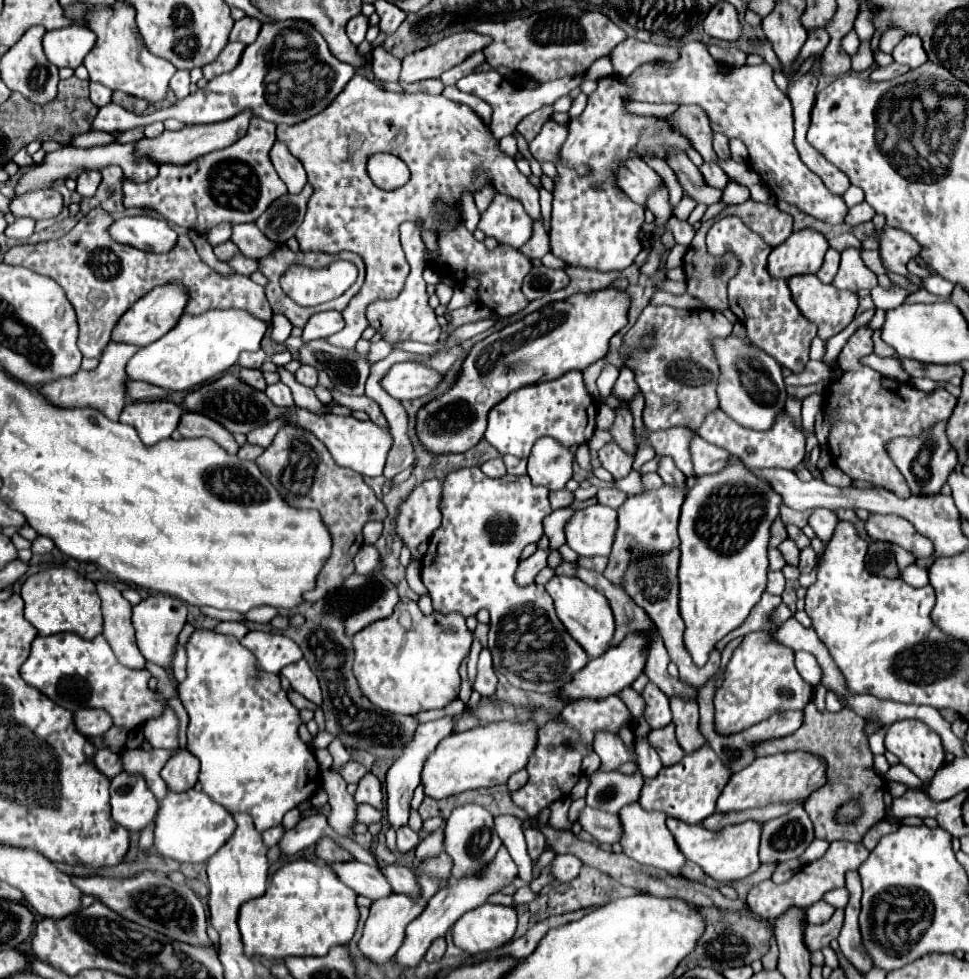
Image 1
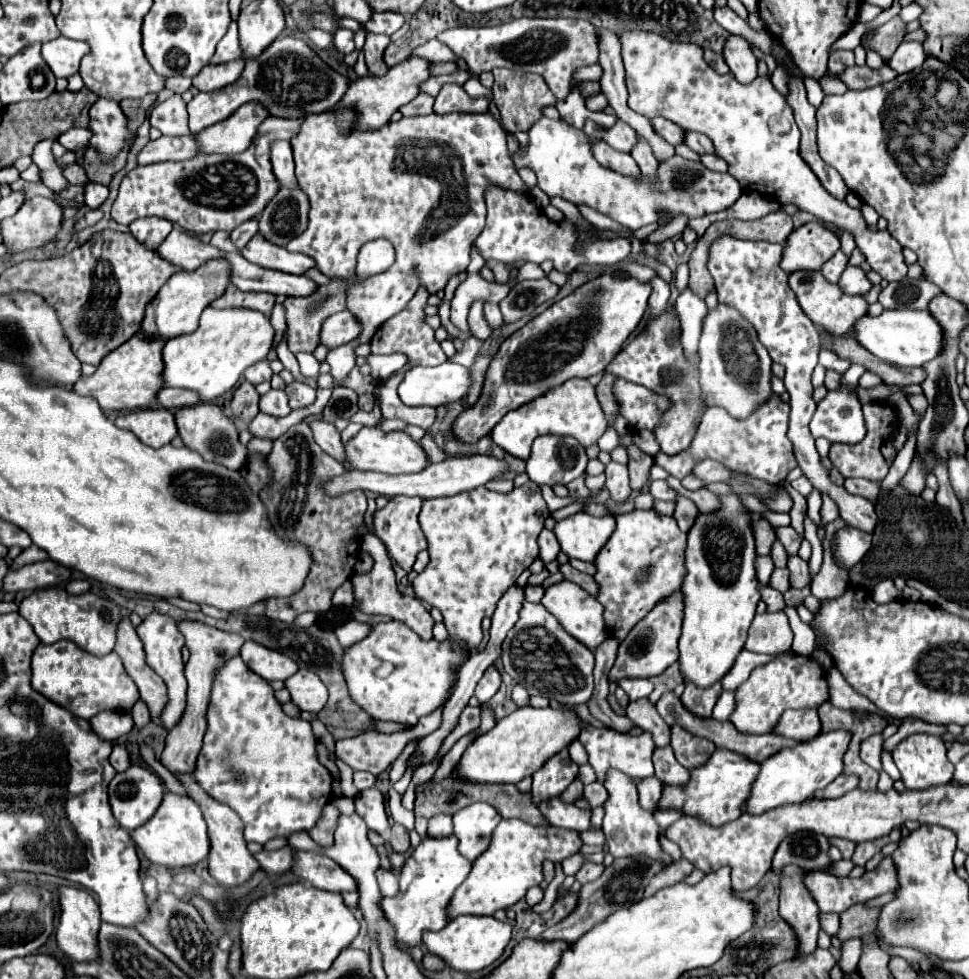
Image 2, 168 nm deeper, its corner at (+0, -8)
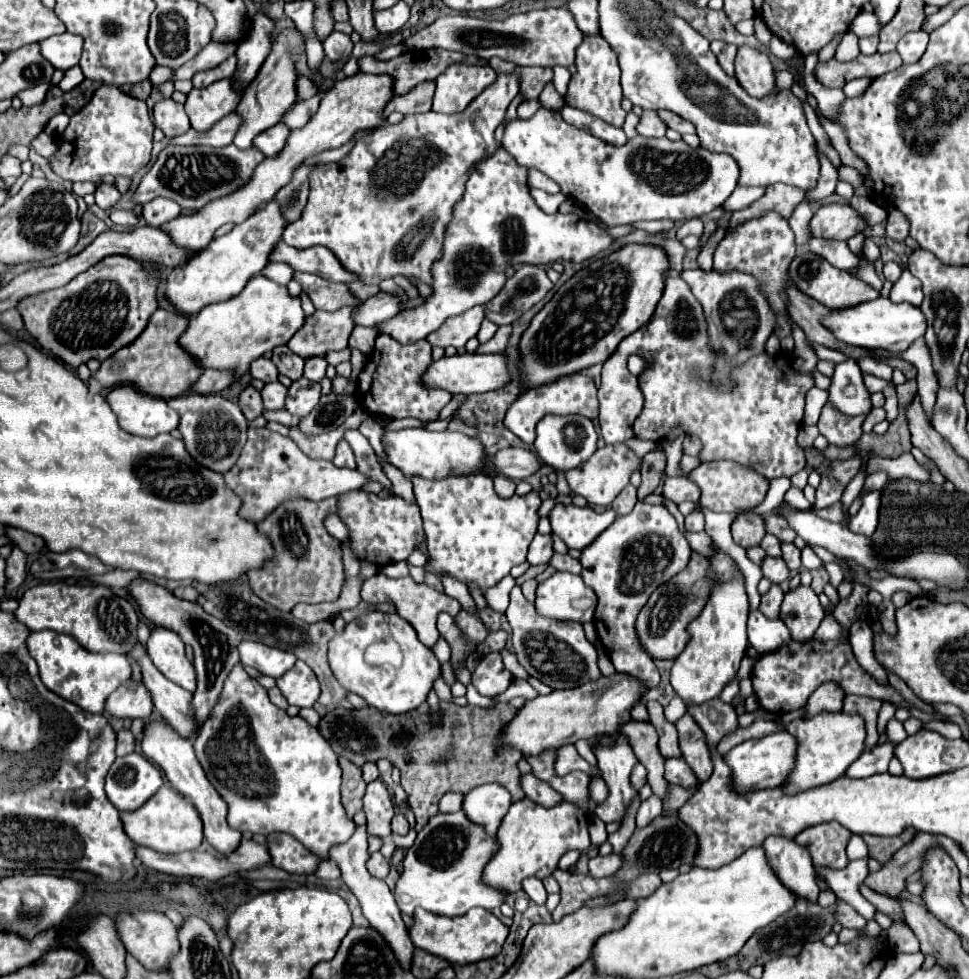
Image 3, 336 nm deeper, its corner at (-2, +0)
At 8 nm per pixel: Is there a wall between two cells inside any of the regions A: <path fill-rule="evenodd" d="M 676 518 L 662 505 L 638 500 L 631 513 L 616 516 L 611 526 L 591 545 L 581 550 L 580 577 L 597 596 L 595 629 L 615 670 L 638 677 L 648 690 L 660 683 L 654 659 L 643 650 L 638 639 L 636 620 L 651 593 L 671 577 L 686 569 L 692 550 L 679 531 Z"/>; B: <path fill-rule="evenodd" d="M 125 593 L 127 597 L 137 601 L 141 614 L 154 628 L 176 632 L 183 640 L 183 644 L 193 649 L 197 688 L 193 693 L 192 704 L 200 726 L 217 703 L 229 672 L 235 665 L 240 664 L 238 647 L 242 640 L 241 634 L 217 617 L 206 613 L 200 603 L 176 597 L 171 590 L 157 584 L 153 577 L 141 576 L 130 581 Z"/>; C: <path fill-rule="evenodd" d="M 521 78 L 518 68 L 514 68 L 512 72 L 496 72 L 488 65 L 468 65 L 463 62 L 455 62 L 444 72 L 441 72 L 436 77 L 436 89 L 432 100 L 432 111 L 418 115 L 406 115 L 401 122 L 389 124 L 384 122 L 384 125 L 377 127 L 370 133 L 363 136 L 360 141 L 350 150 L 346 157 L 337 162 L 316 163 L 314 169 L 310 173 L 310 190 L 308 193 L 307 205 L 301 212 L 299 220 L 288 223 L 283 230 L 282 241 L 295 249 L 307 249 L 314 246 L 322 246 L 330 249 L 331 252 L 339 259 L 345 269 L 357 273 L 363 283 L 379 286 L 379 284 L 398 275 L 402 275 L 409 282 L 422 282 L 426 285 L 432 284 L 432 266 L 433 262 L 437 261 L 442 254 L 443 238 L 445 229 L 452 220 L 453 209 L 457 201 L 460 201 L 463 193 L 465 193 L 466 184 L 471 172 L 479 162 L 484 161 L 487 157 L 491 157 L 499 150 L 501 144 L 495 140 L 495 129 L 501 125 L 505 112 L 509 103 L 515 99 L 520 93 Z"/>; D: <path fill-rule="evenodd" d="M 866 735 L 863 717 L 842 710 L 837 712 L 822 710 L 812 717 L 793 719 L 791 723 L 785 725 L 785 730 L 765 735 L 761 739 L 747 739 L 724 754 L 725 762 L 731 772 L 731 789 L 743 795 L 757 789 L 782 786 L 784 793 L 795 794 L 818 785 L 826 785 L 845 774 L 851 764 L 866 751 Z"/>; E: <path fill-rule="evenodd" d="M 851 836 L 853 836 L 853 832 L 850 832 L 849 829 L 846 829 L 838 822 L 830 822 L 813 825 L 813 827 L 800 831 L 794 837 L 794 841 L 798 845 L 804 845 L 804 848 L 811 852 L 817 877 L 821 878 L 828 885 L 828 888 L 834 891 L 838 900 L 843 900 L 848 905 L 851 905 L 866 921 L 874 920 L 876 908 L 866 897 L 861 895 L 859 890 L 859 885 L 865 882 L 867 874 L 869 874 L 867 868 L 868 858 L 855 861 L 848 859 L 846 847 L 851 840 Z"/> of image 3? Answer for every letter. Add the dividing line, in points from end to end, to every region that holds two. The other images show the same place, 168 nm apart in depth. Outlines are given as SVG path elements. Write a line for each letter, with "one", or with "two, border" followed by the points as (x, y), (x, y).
A: one
B: one
C: two, border (496, 72), (492, 82), (461, 112), (446, 114), (434, 112), (432, 109)
D: two, border (785, 730), (796, 739), (797, 747), (793, 768), (782, 785)
E: two, border (850, 861), (841, 869), (814, 865)

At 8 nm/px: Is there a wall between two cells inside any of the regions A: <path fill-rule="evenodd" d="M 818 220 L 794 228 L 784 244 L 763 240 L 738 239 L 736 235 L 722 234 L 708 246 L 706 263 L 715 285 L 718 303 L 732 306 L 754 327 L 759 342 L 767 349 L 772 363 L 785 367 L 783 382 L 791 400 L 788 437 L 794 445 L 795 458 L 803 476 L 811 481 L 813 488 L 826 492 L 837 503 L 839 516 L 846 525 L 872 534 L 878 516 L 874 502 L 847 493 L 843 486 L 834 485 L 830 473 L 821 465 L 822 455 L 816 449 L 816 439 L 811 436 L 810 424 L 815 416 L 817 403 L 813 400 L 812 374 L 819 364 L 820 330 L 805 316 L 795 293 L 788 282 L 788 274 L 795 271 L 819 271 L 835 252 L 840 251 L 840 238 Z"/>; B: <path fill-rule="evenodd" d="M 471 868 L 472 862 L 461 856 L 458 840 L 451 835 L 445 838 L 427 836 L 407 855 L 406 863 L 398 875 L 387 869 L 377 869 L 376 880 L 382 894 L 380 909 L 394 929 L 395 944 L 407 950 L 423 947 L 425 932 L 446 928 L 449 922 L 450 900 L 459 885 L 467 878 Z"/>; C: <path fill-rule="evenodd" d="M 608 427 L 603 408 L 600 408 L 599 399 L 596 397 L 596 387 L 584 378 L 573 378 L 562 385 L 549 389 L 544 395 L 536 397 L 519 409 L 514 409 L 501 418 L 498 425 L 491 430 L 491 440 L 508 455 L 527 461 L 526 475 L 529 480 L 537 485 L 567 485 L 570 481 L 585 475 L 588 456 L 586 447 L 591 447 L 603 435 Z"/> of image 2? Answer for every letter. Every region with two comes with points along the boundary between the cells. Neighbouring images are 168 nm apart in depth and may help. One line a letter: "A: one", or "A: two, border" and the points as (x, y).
A: two, border (784, 244), (779, 259), (779, 266), (788, 273)
B: two, border (398, 875), (398, 888), (394, 895), (382, 896)
C: two, border (584, 448), (572, 436), (541, 434), (530, 446), (529, 456), (526, 460)

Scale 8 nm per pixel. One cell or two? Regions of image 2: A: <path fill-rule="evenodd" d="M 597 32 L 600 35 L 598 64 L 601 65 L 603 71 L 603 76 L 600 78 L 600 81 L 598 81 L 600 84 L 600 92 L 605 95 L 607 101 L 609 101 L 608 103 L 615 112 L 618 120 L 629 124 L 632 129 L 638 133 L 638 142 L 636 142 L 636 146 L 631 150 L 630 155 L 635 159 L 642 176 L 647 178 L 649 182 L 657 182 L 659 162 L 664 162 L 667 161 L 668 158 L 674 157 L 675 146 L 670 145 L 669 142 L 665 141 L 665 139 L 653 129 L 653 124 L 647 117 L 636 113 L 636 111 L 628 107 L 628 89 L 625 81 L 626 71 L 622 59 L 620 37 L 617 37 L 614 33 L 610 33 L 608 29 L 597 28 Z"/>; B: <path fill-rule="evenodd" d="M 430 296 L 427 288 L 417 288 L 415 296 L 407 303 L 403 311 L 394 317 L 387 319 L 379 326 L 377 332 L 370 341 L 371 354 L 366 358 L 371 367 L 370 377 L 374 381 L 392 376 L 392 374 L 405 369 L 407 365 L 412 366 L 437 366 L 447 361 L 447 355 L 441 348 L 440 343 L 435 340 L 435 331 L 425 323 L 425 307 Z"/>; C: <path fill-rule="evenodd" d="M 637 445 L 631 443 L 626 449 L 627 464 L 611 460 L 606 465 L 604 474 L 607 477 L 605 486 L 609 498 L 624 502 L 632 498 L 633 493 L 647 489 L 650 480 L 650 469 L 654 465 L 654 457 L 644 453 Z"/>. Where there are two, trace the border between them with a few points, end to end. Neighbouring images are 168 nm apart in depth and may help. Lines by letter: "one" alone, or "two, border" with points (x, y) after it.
A: two, border (638, 136), (650, 147), (654, 158), (658, 162)
B: two, border (371, 354), (402, 352), (407, 357), (408, 364)
C: two, border (626, 464), (629, 485), (633, 492)

